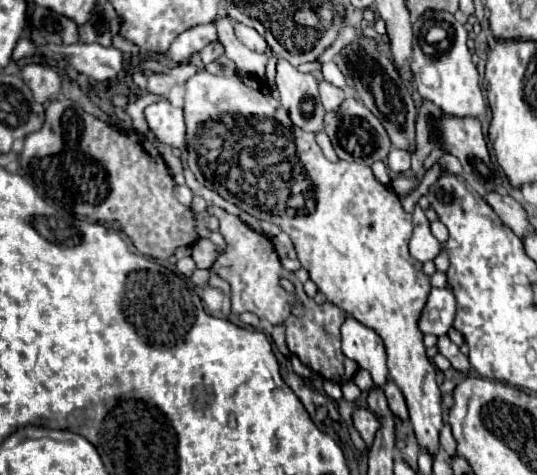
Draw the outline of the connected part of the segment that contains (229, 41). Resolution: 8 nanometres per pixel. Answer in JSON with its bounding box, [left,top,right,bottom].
[215,17,267,79]

